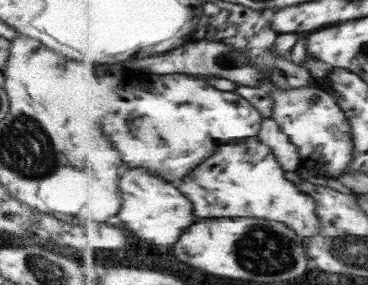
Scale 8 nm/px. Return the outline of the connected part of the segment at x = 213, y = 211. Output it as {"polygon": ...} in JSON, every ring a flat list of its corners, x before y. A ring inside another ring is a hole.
{"polygon":[[258,137,244,139,240,143,232,143,232,145,224,145,224,147,216,149,216,155,208,157,200,167,196,167,196,171,188,173,184,177,184,181,180,181,176,187,180,187,180,191,184,191,184,195,188,195,188,199,192,199,198,217,266,218,289,225,297,235,305,239,316,237,321,228,321,221,316,213,315,199,299,189,289,178,286,179,282,165,278,163,276,155,272,153,272,147,262,145,258,141]]}

